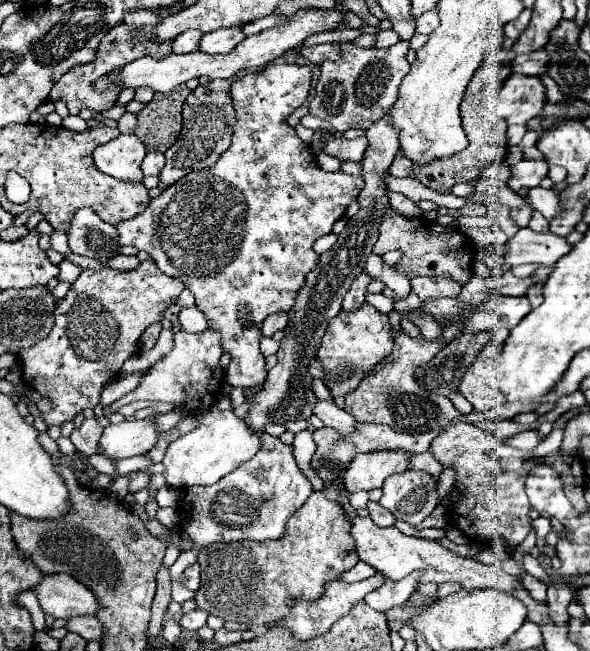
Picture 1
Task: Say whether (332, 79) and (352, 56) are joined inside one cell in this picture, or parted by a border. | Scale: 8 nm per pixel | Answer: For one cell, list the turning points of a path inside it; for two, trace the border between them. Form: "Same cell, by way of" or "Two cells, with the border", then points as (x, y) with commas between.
Same cell, by way of (349, 72)

